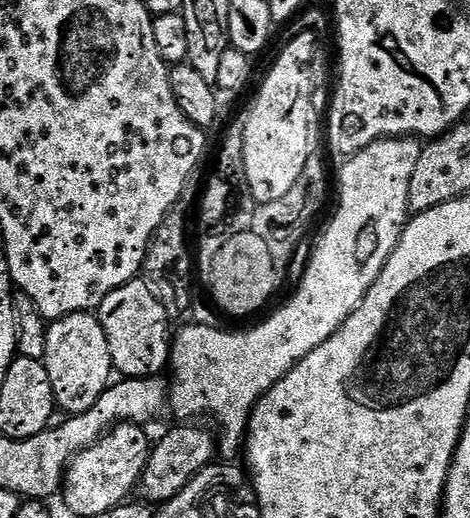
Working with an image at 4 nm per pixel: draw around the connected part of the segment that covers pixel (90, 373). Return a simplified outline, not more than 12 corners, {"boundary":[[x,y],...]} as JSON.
{"boundary":[[97,314],[46,329],[48,381],[67,416],[111,386],[114,362]]}

